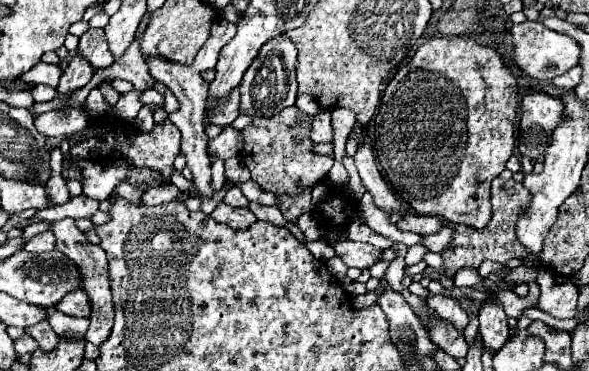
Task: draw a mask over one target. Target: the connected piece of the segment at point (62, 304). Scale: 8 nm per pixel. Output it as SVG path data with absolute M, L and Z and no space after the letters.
M83 289L67 293L55 307L57 307L57 311L71 315L71 317L89 317L91 315L91 303Z

